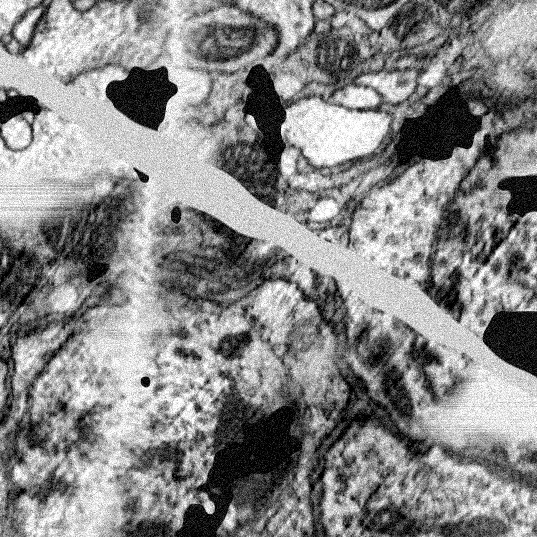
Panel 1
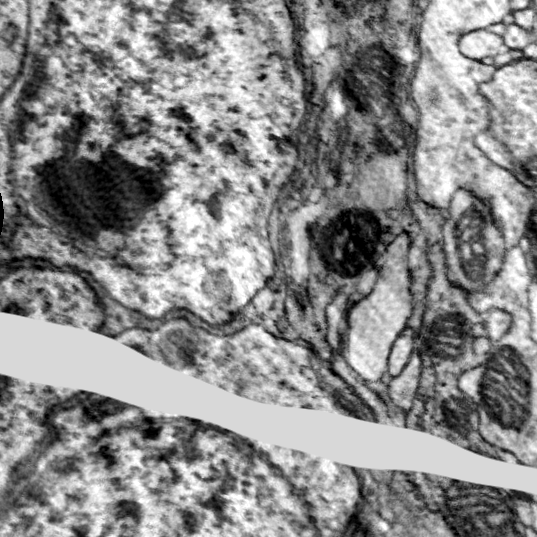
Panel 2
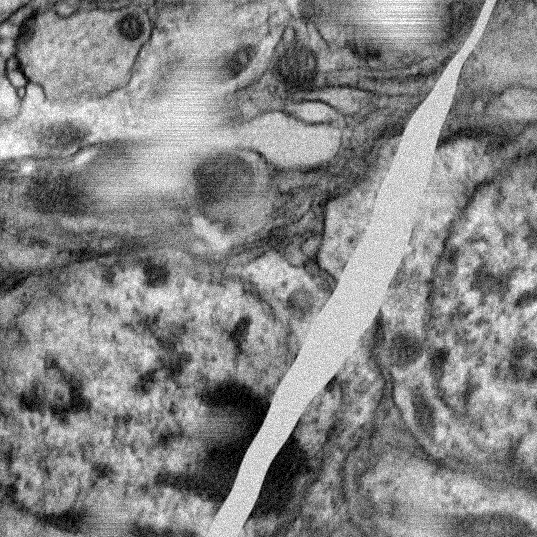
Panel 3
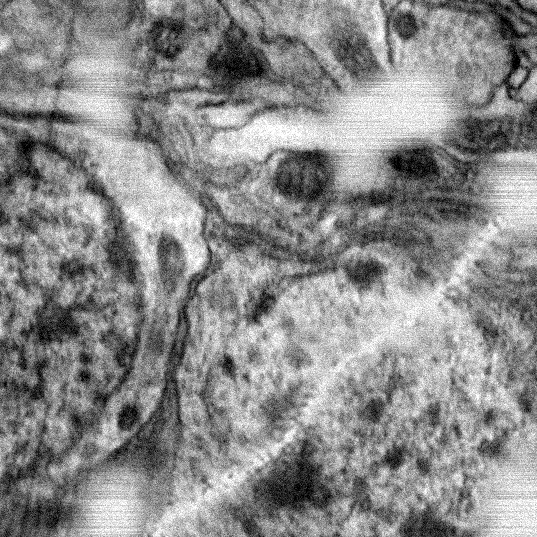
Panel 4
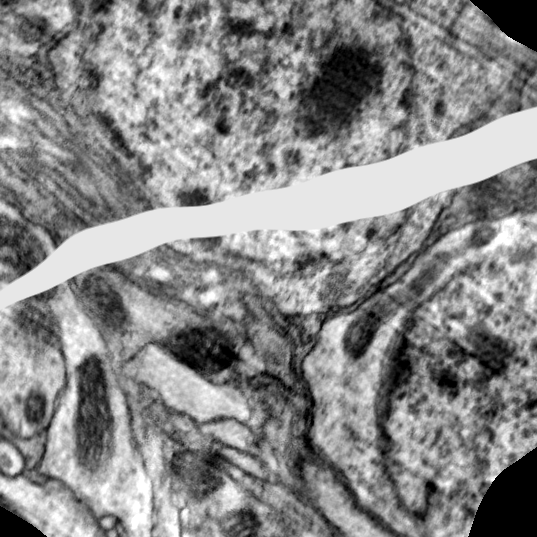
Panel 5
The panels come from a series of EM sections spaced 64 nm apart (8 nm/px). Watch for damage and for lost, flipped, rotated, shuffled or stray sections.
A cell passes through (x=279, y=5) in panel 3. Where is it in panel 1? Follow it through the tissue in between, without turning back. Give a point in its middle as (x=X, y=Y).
(x=322, y=9)

